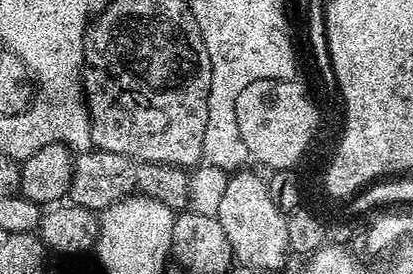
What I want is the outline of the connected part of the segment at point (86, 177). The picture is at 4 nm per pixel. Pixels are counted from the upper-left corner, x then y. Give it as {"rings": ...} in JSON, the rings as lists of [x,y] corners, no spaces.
{"rings":[[[83,150],[74,157],[71,185],[66,195],[70,203],[88,208],[96,214],[102,213],[104,208],[117,203],[128,194],[146,194],[162,204],[169,205],[173,210],[179,210],[188,203],[191,181],[192,177],[177,166],[144,164],[142,160],[131,160],[121,154]]]}

